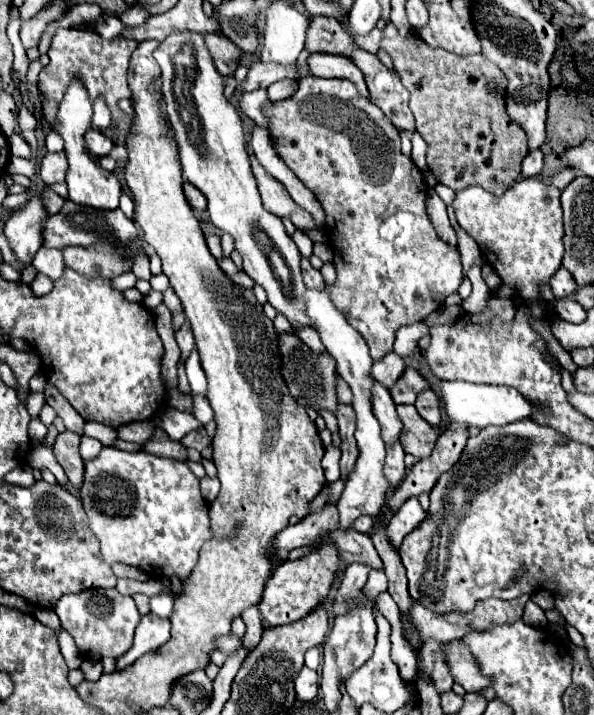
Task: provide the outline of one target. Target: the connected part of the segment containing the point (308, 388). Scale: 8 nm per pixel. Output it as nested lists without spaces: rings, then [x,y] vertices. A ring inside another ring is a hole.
[[[295,334],[279,336],[279,350],[281,350],[281,374],[287,380],[291,396],[299,400],[305,408],[311,406],[313,410],[329,408],[335,412],[337,394],[335,394],[335,360],[329,354],[315,354],[305,342],[301,342]]]

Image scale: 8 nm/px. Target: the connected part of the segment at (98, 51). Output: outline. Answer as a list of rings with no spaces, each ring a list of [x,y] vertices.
[[[59,28],[57,34],[53,36],[51,48],[47,52],[51,62],[41,70],[41,76],[39,76],[39,88],[47,100],[47,104],[43,104],[45,120],[47,122],[55,120],[57,104],[61,102],[73,76],[79,74],[85,88],[89,90],[91,100],[95,100],[101,94],[113,114],[113,120],[119,122],[123,112],[119,110],[117,102],[121,98],[131,98],[131,90],[127,86],[127,66],[129,66],[129,58],[135,48],[137,48],[135,40],[121,40],[121,38],[119,40],[103,40],[95,32],[85,32],[85,30],[77,30],[77,28]]]

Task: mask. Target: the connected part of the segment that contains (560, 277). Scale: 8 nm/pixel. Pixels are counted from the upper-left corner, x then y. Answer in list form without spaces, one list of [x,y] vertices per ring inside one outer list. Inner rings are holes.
[[[559,268],[559,270],[555,272],[555,276],[551,276],[549,284],[551,284],[551,290],[553,290],[555,298],[571,296],[571,294],[575,292],[575,288],[577,288],[573,276],[571,276],[569,270],[565,270],[565,268]]]

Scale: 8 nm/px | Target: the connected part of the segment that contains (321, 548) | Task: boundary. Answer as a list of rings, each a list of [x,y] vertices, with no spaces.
[[[327,540],[315,546],[307,556],[301,556],[297,560],[285,560],[283,564],[279,564],[273,570],[273,576],[269,578],[265,592],[263,592],[263,600],[257,606],[263,620],[267,620],[271,626],[279,626],[279,624],[291,624],[311,614],[327,598],[339,566],[341,562],[337,556],[337,548],[331,548]]]

